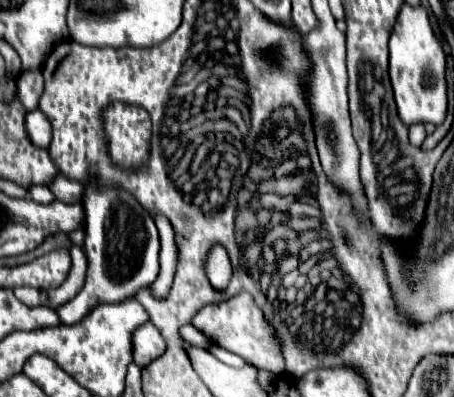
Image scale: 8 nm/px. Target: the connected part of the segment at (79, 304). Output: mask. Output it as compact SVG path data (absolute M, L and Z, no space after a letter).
M85 187L83 207L87 213L83 249L89 259L89 271L85 287L71 301L57 307L59 319L65 325L79 323L99 303L133 297L137 289L153 283L159 273L159 235L155 221L129 193L121 189L101 191L97 187Z

